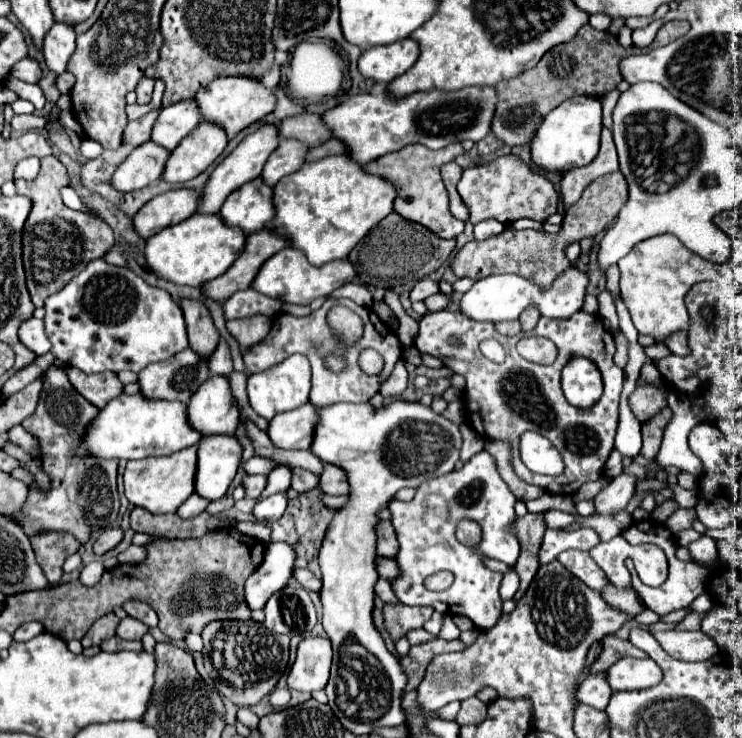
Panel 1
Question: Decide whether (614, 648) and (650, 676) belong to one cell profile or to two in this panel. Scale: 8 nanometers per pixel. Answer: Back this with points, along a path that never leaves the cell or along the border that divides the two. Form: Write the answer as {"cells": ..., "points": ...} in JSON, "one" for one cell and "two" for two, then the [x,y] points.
{"cells":"two","points":[[607,672],[607,670],[610,669],[612,665],[615,665],[620,659],[623,659],[624,657],[635,657],[638,659],[643,659],[646,657]]}

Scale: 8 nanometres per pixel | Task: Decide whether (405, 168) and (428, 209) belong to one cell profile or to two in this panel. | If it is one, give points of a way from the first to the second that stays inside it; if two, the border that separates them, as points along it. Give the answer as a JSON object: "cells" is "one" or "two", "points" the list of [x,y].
{"cells":"one","points":[[415,190]]}

